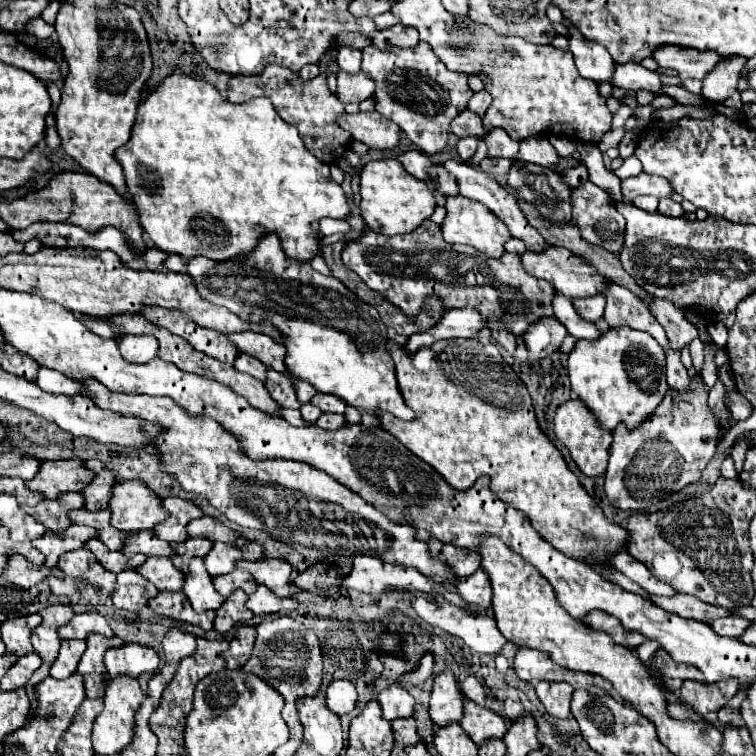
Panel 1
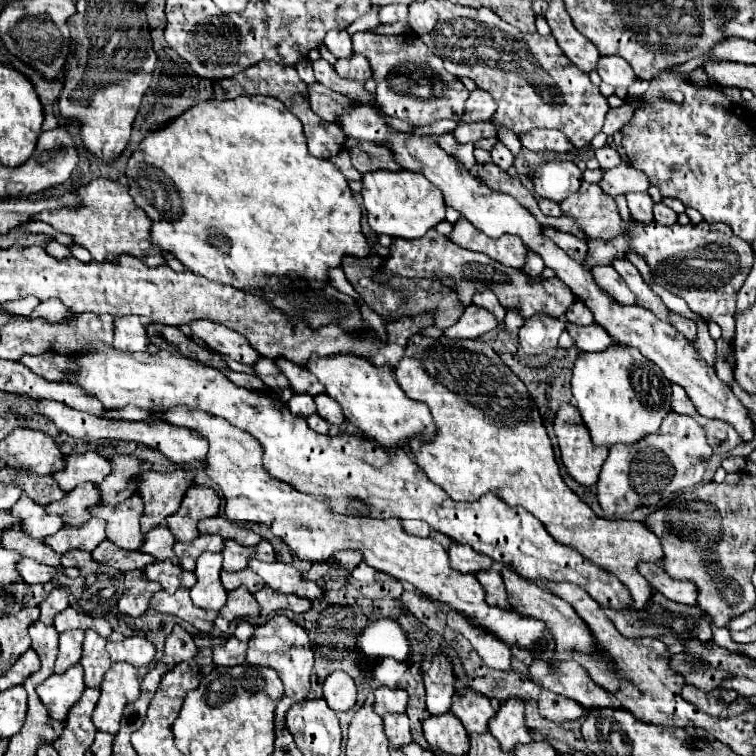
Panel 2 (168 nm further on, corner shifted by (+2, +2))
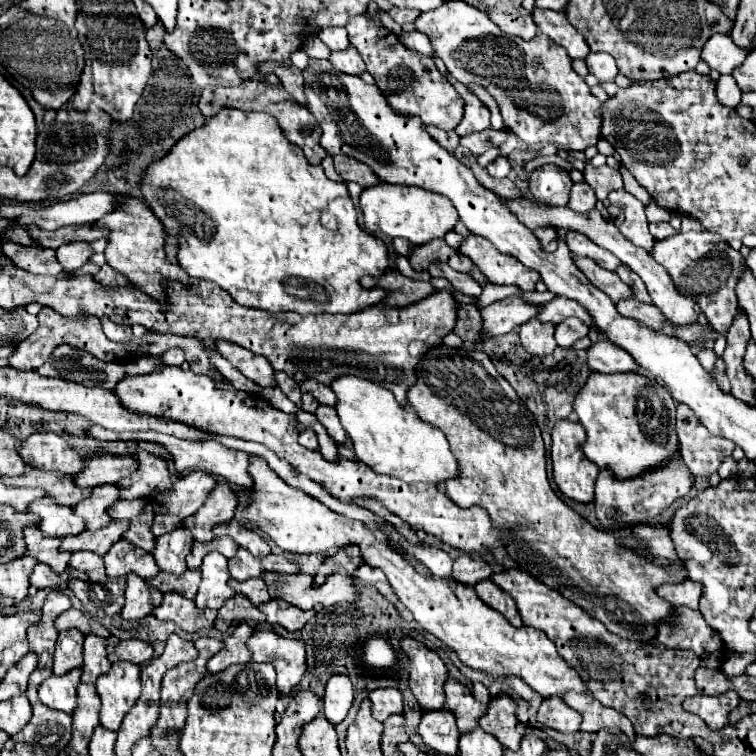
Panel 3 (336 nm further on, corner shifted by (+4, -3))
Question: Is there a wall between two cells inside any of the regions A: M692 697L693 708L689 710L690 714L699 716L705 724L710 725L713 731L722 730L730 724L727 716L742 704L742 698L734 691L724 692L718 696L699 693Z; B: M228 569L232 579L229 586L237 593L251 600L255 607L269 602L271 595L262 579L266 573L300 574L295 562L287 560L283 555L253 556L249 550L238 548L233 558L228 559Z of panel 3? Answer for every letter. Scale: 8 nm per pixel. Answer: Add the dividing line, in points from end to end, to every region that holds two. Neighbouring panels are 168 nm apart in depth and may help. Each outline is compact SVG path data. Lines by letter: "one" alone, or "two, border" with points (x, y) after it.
A: one
B: two, border (261, 578), (246, 579), (232, 579)

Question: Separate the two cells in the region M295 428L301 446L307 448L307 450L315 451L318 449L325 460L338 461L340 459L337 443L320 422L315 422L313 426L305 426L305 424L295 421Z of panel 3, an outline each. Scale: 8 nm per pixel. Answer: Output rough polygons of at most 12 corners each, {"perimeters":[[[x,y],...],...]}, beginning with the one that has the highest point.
{"perimeters":[[[295,421],[297,433],[313,430],[318,450],[328,461],[340,459],[337,443],[326,429],[315,422],[305,426]],[[313,430],[298,433],[298,441],[307,450],[317,450],[317,436]]]}

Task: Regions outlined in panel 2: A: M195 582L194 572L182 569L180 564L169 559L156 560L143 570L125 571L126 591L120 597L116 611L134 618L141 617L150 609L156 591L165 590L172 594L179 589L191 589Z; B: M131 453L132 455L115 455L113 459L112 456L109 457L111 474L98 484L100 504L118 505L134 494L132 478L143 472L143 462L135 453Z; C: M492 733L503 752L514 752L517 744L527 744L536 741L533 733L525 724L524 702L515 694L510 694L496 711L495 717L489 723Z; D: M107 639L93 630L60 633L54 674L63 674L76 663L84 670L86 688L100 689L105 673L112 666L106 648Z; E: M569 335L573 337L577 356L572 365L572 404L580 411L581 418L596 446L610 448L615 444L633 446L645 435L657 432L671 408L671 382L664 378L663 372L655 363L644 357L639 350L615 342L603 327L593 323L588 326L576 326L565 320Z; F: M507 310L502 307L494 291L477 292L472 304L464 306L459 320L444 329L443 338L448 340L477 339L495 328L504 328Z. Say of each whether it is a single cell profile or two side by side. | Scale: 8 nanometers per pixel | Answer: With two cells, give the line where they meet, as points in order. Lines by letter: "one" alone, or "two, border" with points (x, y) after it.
A: two, border (142, 570), (151, 581), (156, 582), (162, 589)
B: one
C: one
D: two, border (84, 632), (81, 647), (80, 662)
E: two, border (615, 342), (605, 349), (594, 352), (577, 351)
F: two, border (472, 304), (486, 308), (497, 321), (498, 327)

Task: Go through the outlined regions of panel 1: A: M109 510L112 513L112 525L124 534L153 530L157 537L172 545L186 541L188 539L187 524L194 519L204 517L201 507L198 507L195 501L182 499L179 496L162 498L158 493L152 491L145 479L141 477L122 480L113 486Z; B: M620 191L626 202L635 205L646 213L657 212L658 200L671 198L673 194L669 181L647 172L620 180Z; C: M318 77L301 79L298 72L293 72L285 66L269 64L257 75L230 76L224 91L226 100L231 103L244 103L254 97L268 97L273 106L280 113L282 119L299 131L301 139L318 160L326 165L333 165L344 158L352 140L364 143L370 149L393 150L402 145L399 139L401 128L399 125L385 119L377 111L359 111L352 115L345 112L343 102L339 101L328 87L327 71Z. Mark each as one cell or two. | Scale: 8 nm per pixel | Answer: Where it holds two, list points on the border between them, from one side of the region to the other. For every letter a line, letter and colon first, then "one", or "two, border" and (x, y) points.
A: two, border (162, 498), (161, 504), (168, 513), (168, 516), (152, 529)
B: two, border (658, 199), (651, 195), (637, 195), (631, 202)
C: two, border (344, 112), (335, 121), (352, 139)

